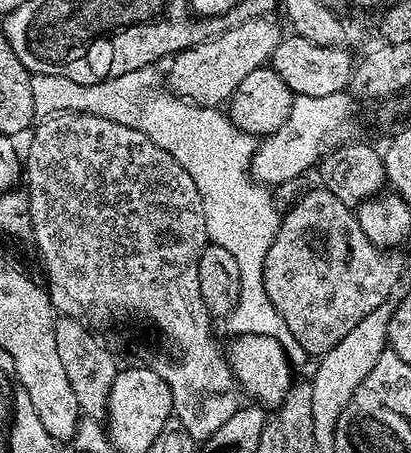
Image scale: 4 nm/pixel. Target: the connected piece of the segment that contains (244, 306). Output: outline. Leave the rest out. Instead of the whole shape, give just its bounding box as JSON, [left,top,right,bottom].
[32,64,309,367]

